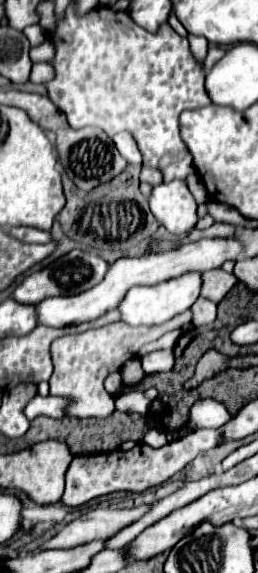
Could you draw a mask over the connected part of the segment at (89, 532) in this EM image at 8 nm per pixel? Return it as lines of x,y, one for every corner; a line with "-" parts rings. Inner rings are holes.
138,506
130,510
94,508
66,524
52,540
44,544
44,548
76,548
94,540
106,540
124,526
142,518
150,508
152,506

